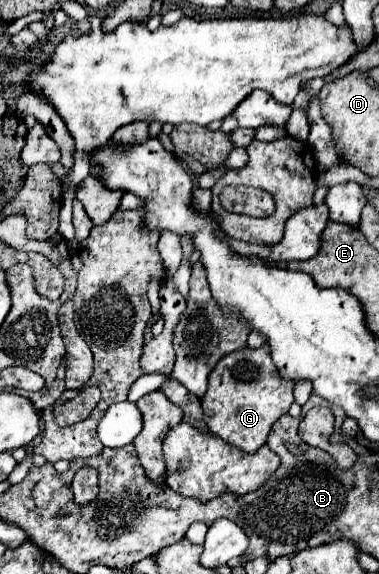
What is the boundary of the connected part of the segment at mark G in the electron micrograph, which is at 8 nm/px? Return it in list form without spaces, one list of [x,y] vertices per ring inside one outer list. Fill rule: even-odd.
[[[268,346],[244,348],[224,356],[208,378],[208,392],[202,398],[204,422],[212,434],[244,452],[256,452],[266,444],[272,424],[284,416],[294,402],[294,384],[278,376]],[[272,392],[272,398],[268,396]]]

